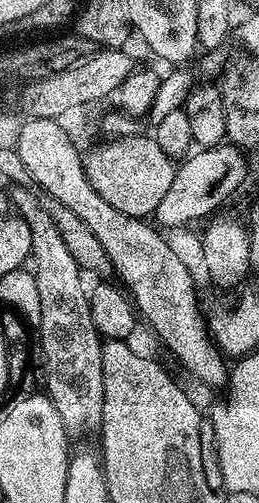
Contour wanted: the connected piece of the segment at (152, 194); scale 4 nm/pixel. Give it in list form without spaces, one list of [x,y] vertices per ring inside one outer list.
[[[151,134],[117,136],[103,143],[107,144],[93,149],[89,154],[87,152],[83,161],[84,172],[94,190],[122,214],[150,217],[173,183],[176,161],[165,154],[161,146],[157,146]]]

